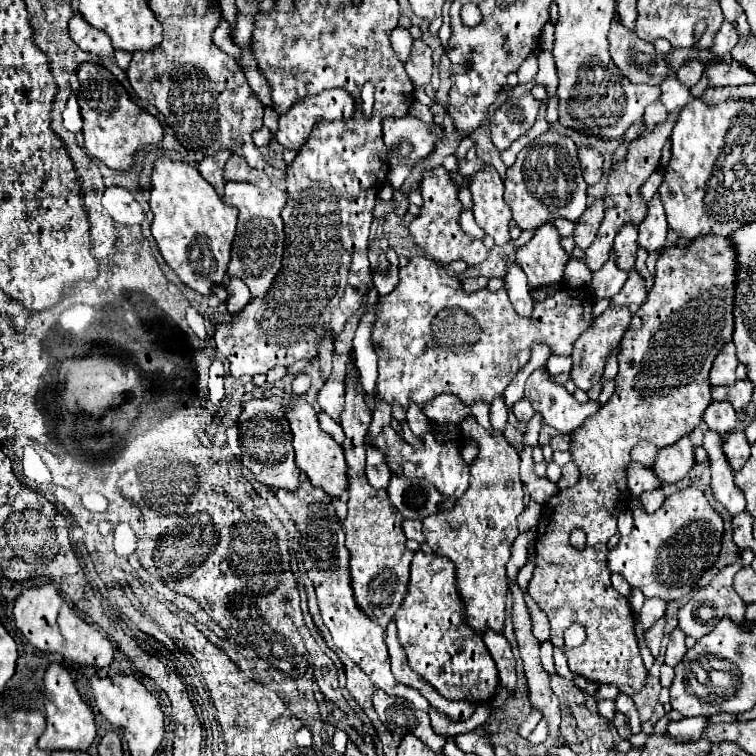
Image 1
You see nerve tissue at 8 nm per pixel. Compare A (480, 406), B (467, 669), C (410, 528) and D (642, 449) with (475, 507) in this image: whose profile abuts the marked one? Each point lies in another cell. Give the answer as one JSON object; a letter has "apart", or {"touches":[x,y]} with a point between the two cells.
{"A":{"touches":[481,425]},"B":{"touches":[458,593]},"C":{"touches":[422,531]},"D":"apart"}

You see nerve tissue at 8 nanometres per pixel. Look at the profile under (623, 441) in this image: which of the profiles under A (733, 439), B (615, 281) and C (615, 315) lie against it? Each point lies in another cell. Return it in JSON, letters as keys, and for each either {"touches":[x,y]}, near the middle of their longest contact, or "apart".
{"A":"apart","B":"apart","C":{"touches":[627,328]}}

